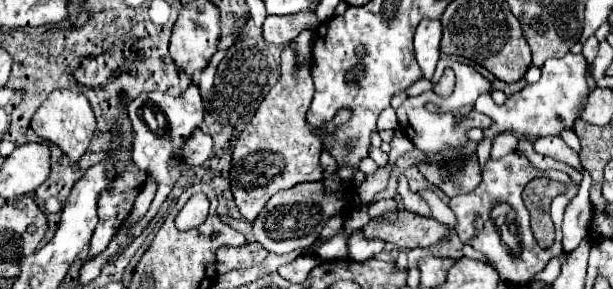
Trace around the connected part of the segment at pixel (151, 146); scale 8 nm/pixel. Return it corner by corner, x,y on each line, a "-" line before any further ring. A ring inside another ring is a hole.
192,83
188,87
188,91
184,95
180,95
180,97
172,97
172,95
160,93
160,91
140,93
128,105
128,111
130,111
130,119
132,119
132,129
134,129
134,153
132,153
132,159
138,165
138,169
144,171
148,175
148,179
152,179
156,183
156,197
152,201
152,207
150,207
148,215
134,227
132,237
136,237
150,223
150,219
156,215
156,211
164,203
166,195
172,191
172,187
176,185
176,181
184,173
186,163
182,161
180,151
184,149
188,137
196,129
200,129
200,125
204,121
204,105
202,105
202,99
200,99
198,85

